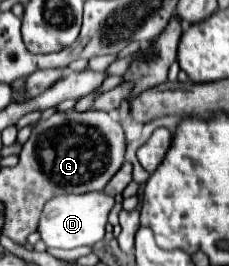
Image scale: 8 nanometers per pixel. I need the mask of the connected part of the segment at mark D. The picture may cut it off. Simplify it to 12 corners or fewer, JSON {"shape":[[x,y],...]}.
{"shape":[[103,192],[57,196],[39,234],[47,248],[93,246],[115,200]]}

